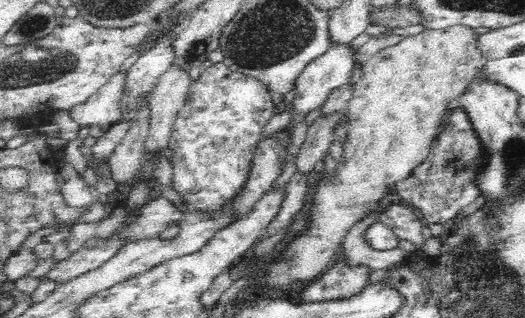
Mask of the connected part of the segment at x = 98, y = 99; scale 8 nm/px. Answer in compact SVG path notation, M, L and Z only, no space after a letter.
M128 70L117 71L87 101L70 107L71 119L80 127L97 125L108 130L117 125L123 117L120 102L125 90L127 73Z

